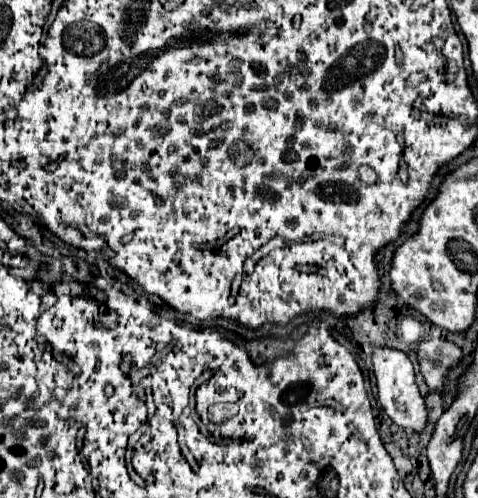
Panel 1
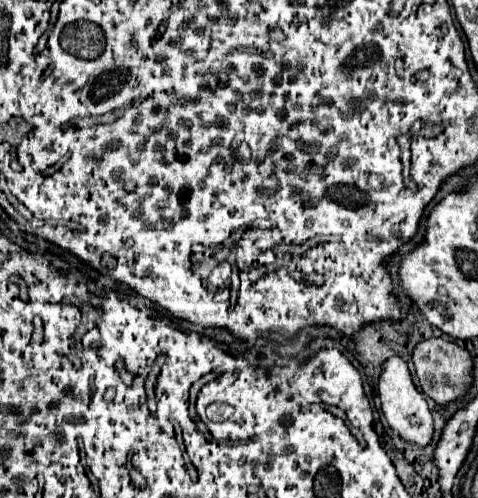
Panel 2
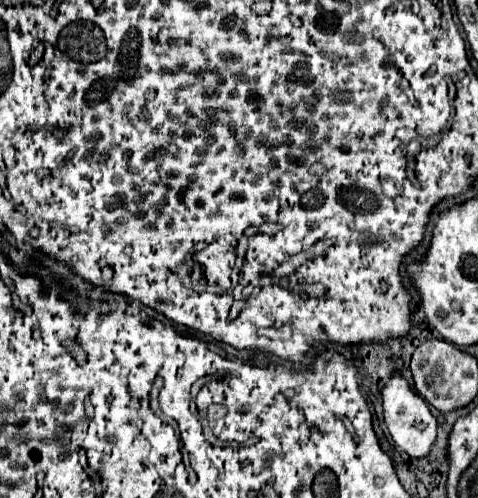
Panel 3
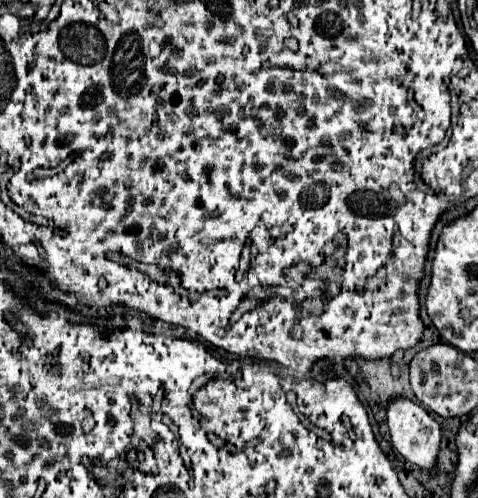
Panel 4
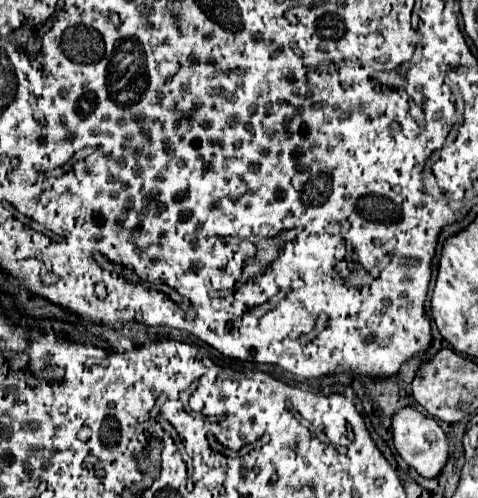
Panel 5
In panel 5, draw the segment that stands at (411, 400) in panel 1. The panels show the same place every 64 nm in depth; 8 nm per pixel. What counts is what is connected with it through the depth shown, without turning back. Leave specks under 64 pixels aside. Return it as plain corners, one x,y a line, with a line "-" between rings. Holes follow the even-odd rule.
406,406
402,410
398,410
392,418
392,430
394,430
394,446
398,450
398,454
424,478
438,478
450,448
448,448
448,438
442,432
442,428
438,426
438,422
434,418
422,416
414,406

